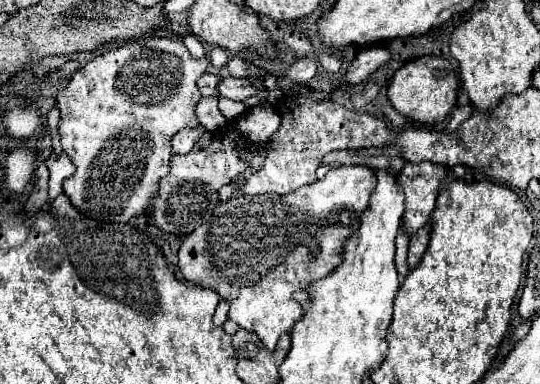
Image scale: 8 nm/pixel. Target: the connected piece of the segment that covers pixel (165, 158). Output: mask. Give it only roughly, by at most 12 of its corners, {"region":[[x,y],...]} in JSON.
{"region":[[148,36],[56,94],[64,194],[140,216],[200,126],[208,58]]}

